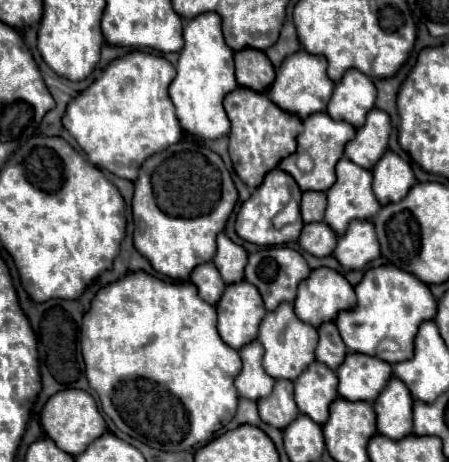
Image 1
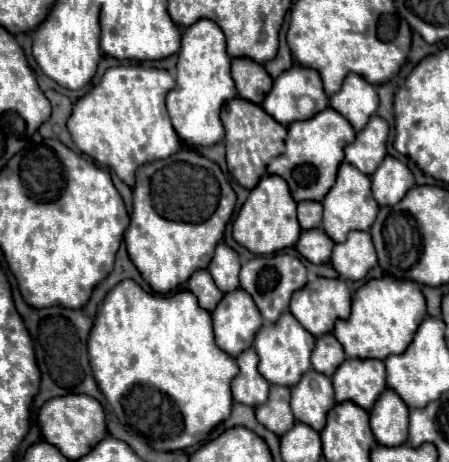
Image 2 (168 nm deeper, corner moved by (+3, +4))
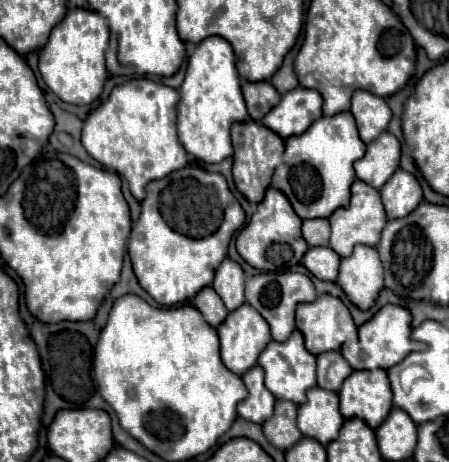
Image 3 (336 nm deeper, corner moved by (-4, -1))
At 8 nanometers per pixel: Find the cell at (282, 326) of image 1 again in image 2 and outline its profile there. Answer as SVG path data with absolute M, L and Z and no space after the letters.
M286 311L284 315L280 315L280 319L276 323L264 323L262 329L256 333L254 349L256 349L258 357L260 357L258 371L264 375L266 381L270 381L274 385L292 387L292 385L296 385L300 381L304 371L310 369L310 353L312 353L314 343L316 343L314 335L308 333L296 321L296 317L290 311Z

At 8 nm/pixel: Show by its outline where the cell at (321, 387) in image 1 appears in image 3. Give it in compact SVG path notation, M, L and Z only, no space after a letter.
M319 386L311 388L297 414L297 426L303 436L319 440L323 446L327 446L339 434L341 424L343 416L339 412L339 396Z

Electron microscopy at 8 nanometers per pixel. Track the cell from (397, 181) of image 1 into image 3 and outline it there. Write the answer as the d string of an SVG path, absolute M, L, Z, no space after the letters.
M399 168L395 176L391 176L391 180L387 180L387 184L381 188L381 198L387 218L397 220L411 214L423 202L423 192L415 176Z

